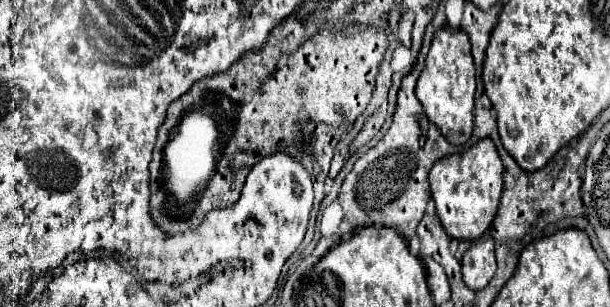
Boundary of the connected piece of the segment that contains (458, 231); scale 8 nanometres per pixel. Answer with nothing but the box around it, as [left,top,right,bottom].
[430,138,504,240]

